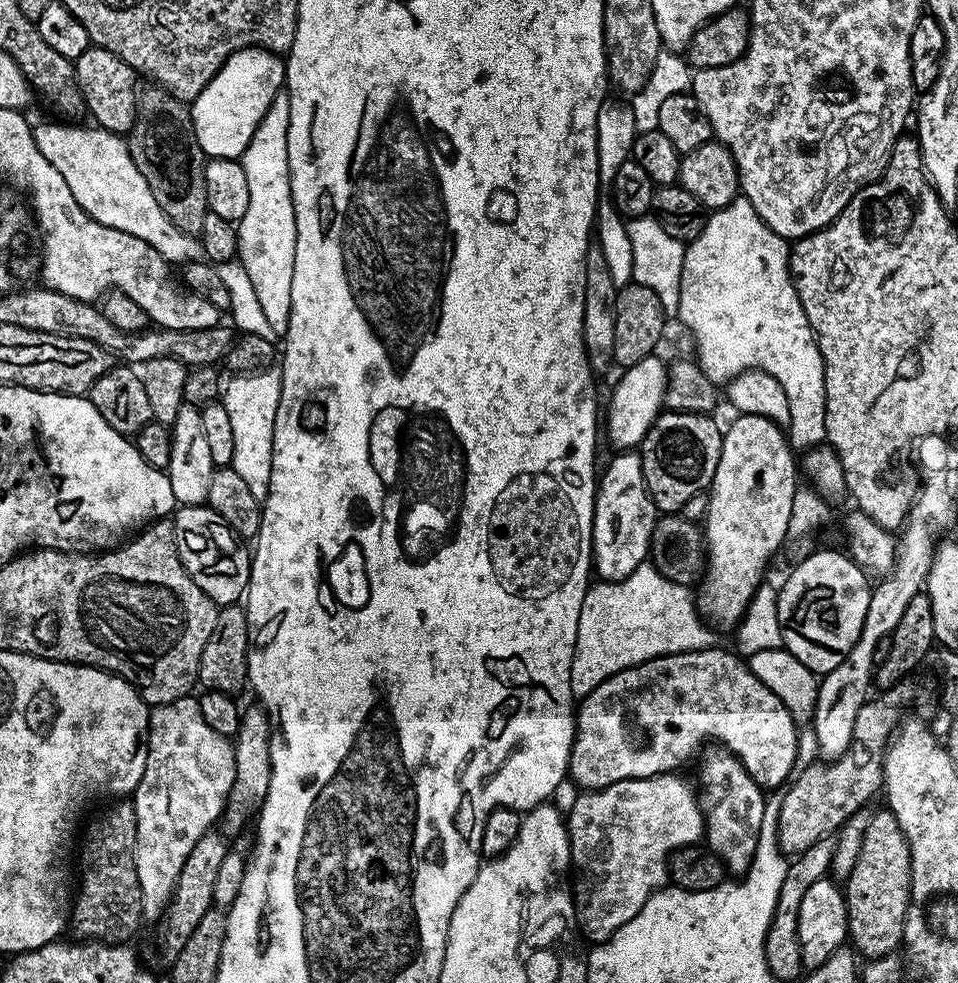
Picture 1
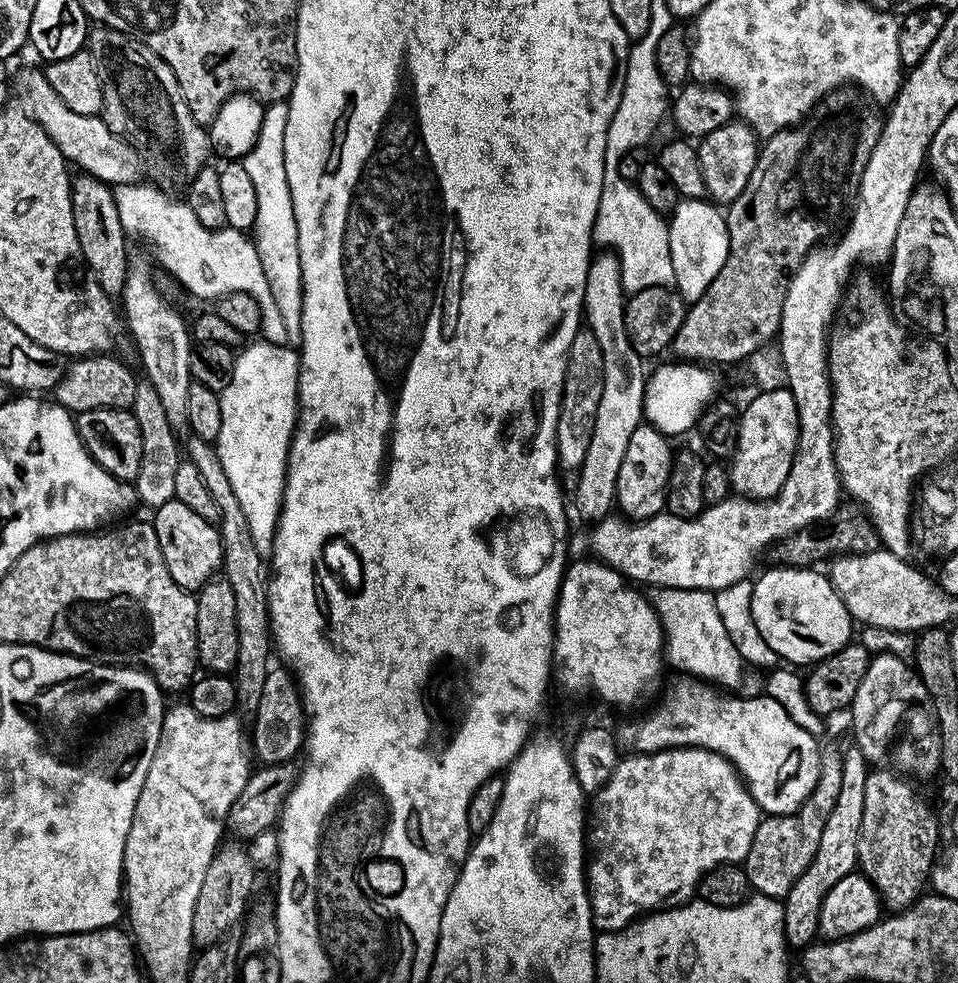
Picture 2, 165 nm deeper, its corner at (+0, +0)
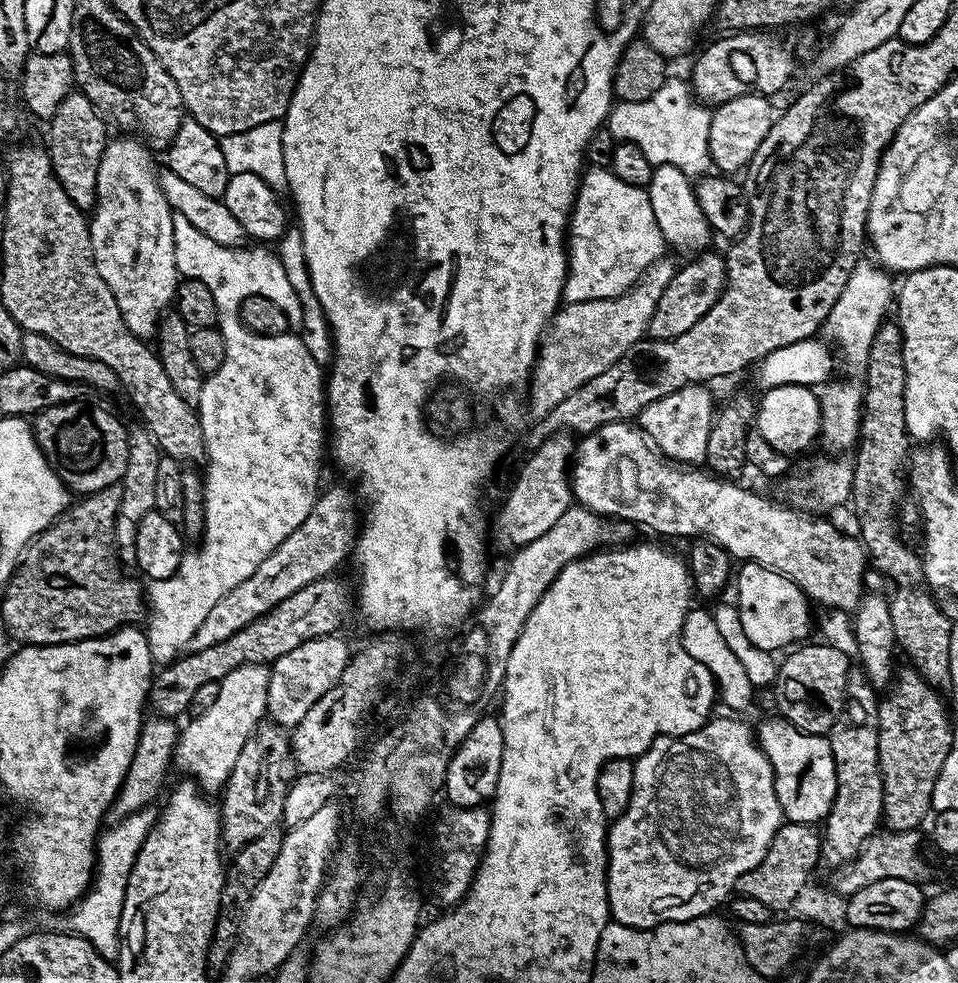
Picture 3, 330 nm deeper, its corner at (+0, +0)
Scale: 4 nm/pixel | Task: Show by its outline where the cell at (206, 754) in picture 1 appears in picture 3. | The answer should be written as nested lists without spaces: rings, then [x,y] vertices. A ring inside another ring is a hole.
[[[243,664],[238,670],[226,674],[226,678],[220,681],[218,698],[210,710],[201,716],[192,716],[189,724],[183,725],[176,741],[174,764],[185,772],[185,777],[191,778],[205,793],[219,793],[228,783],[230,774],[234,770],[234,762],[238,762],[238,754],[242,754],[242,746],[252,737],[256,731],[256,725],[265,719],[268,711],[268,687],[270,686],[269,669],[263,664]]]

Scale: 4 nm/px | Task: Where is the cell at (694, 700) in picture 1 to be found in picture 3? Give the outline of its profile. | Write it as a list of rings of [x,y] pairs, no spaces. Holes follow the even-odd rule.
[[[775,719],[761,722],[760,732],[758,728],[758,743],[772,767],[774,790],[778,796],[783,819],[789,824],[819,825],[828,819],[828,811],[836,793],[836,771],[828,737],[827,735],[812,736],[809,732],[798,730],[786,719]]]

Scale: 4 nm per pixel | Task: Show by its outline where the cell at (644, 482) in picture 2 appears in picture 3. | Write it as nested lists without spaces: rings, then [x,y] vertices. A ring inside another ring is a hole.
[[[688,384],[674,394],[666,394],[666,398],[658,398],[658,402],[650,402],[650,406],[642,409],[638,417],[639,428],[660,449],[660,453],[681,466],[700,466],[706,461],[706,442],[710,438],[714,419],[712,396],[706,389],[704,384]]]

